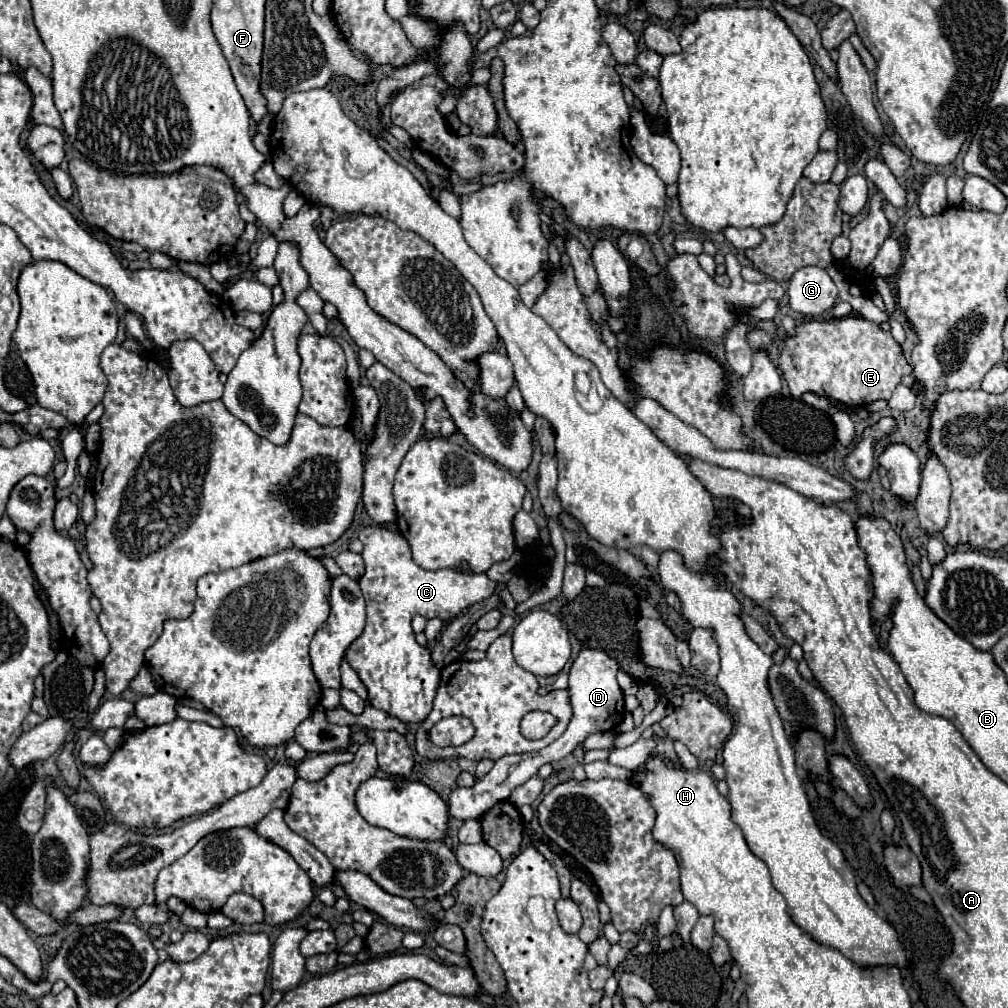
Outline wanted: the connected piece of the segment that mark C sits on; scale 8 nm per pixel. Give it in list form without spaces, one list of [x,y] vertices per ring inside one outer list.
[[[367,526],[359,532],[359,540],[363,542],[363,560],[365,560],[365,574],[359,578],[361,592],[369,598],[367,602],[367,624],[363,634],[353,640],[347,648],[345,658],[351,668],[357,672],[361,682],[367,688],[367,696],[371,706],[385,710],[389,716],[399,718],[401,722],[423,722],[433,706],[435,690],[439,684],[439,670],[431,662],[429,648],[423,648],[415,640],[415,632],[411,628],[411,620],[415,614],[424,617],[439,618],[451,621],[459,616],[467,606],[489,598],[495,592],[495,582],[489,580],[485,574],[471,572],[469,564],[461,562],[457,568],[443,568],[443,570],[423,570],[411,560],[411,548],[407,540],[399,532],[389,532],[379,526]]]

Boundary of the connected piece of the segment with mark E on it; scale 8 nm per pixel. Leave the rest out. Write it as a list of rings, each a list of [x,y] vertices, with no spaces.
[[[845,316],[841,320],[807,320],[797,324],[797,336],[787,336],[781,344],[781,358],[777,364],[795,398],[811,390],[845,406],[865,406],[879,398],[889,400],[901,378],[911,374],[911,366],[903,358],[901,346],[893,340],[893,336],[861,316]]]

